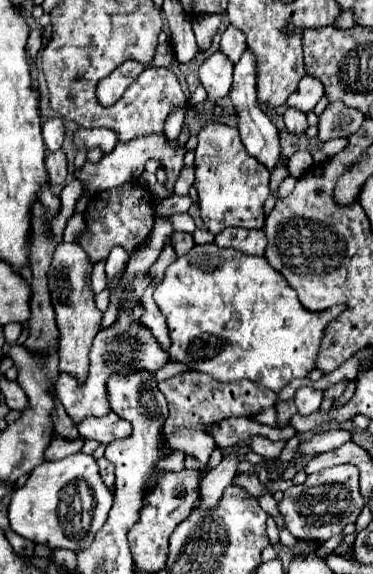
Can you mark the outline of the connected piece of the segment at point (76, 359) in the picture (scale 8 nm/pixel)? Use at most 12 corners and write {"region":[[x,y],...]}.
{"region":[[61,243],[49,269],[59,327],[59,371],[89,373],[103,313],[93,303],[91,261]]}

